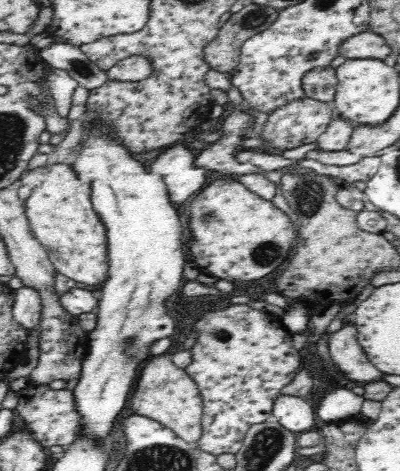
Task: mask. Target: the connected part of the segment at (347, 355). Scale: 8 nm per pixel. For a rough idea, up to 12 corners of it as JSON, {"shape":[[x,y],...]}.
{"shape":[[351,319],[330,334],[329,352],[348,379],[382,380]]}

